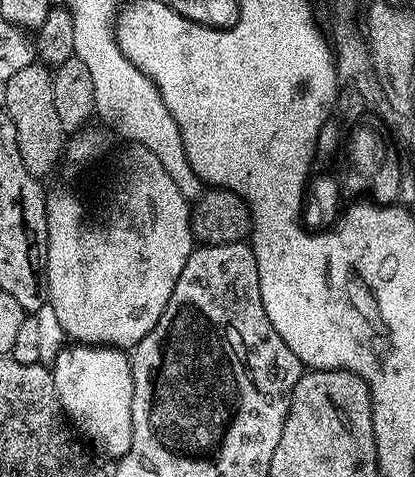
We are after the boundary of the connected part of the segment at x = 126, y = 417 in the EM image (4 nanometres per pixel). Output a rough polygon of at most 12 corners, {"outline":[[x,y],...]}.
{"outline":[[66,346],[51,371],[72,427],[99,451],[131,444],[124,351]]}

